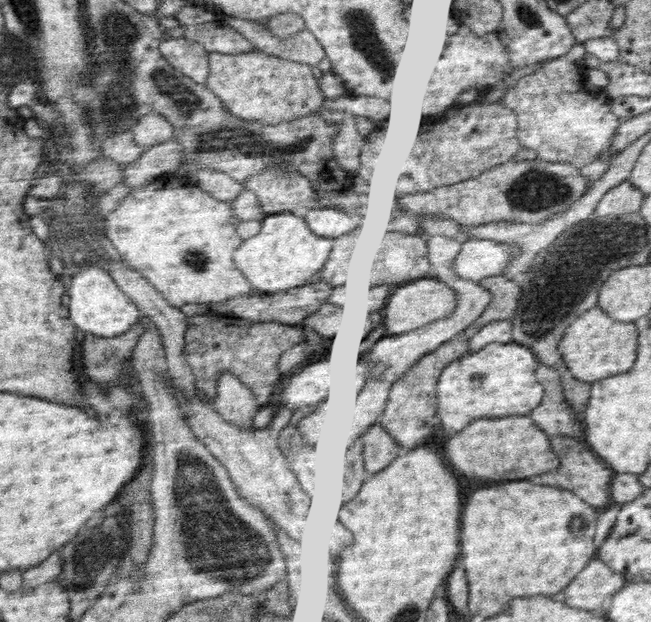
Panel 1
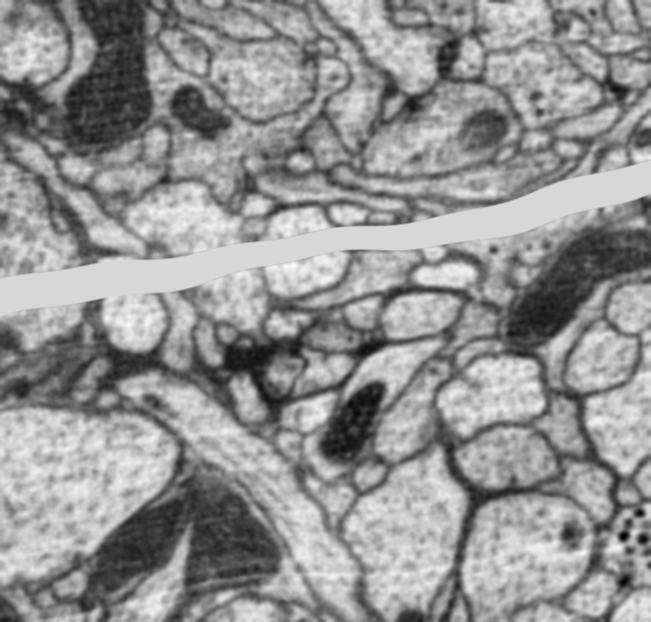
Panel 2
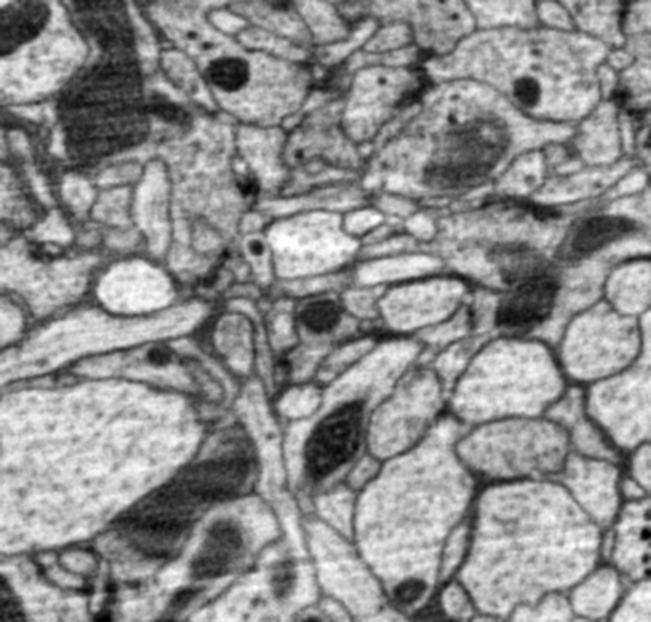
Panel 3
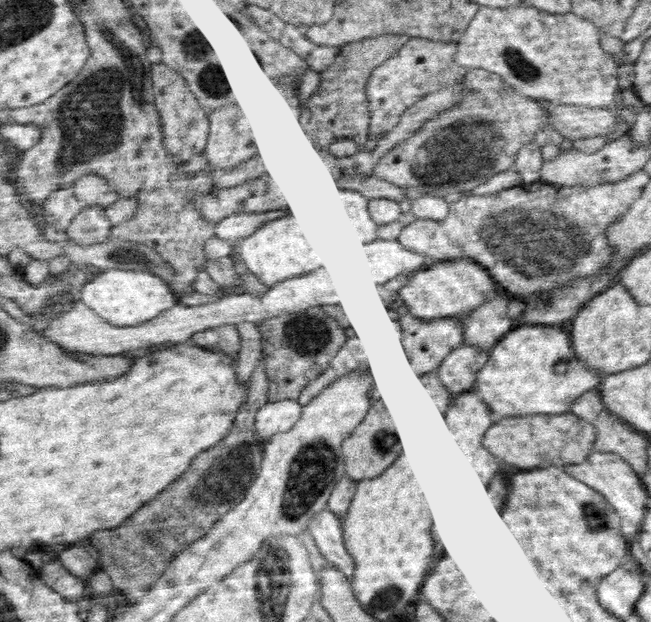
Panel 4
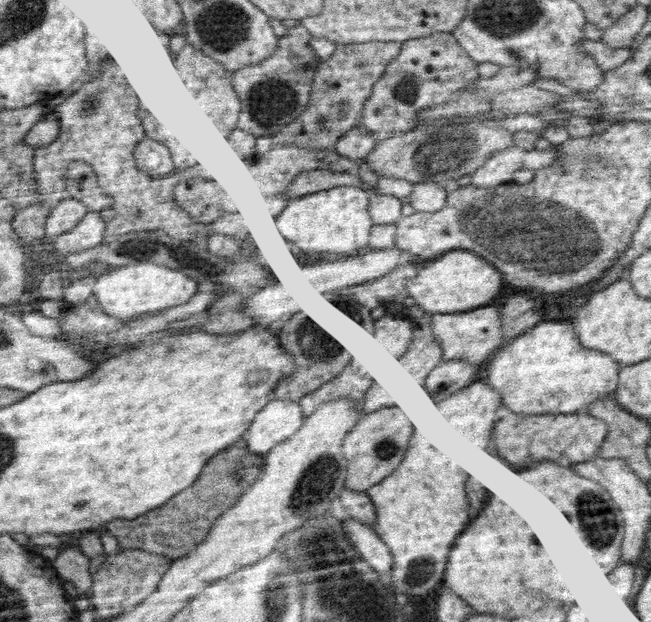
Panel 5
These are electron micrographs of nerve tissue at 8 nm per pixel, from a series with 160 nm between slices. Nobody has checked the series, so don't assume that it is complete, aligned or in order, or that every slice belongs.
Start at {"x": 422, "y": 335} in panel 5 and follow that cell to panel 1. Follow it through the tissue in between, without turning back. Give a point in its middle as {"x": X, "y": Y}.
{"x": 506, "y": 293}

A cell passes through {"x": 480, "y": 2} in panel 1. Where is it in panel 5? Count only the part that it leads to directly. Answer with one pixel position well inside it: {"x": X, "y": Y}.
{"x": 400, "y": 0}

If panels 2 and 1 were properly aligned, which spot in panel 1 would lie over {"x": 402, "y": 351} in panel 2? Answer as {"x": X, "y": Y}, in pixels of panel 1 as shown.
{"x": 407, "y": 344}

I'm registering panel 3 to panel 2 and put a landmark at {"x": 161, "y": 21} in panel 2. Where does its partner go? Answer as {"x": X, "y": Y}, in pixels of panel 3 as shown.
{"x": 165, "y": 36}

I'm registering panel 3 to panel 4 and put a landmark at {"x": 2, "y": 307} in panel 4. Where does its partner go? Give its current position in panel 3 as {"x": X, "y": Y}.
{"x": 18, "y": 298}

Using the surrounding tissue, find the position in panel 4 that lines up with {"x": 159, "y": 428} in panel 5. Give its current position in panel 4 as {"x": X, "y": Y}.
{"x": 160, "y": 424}

